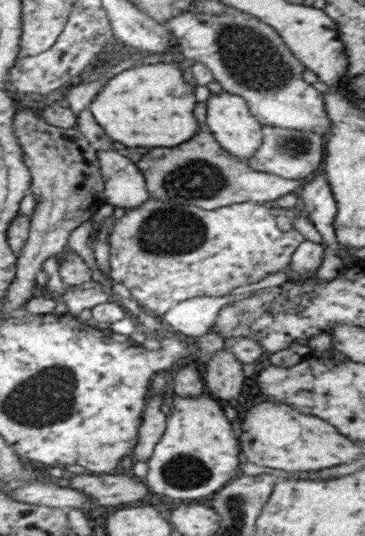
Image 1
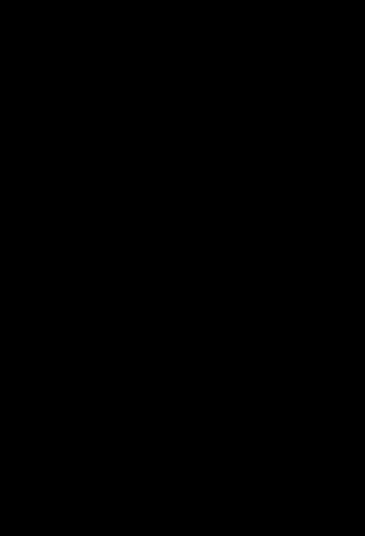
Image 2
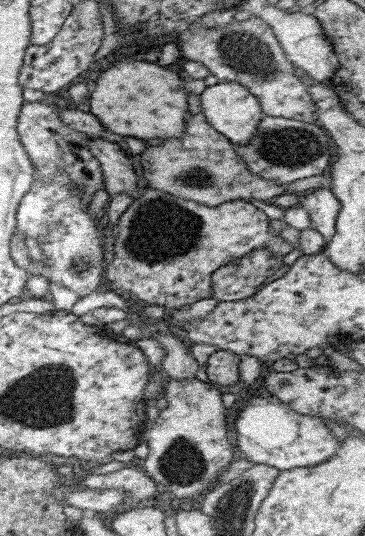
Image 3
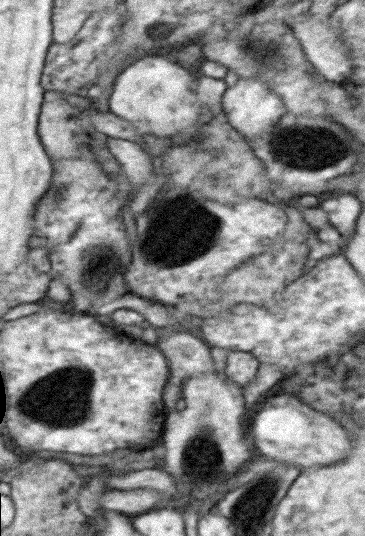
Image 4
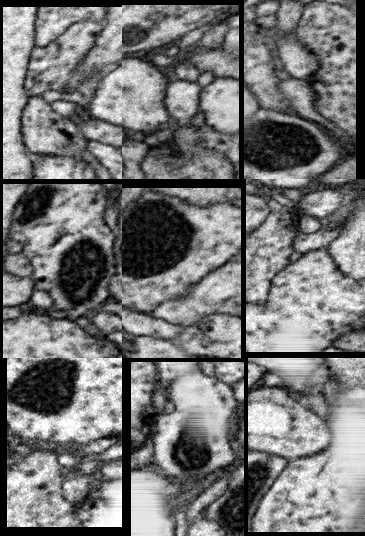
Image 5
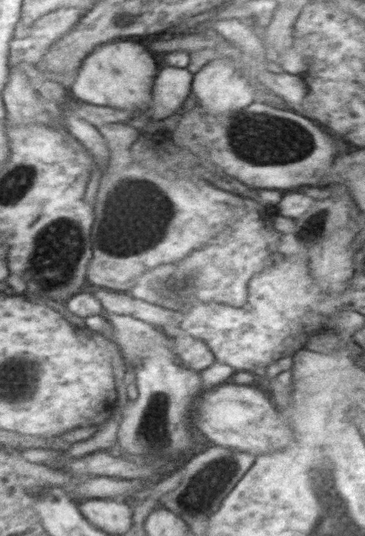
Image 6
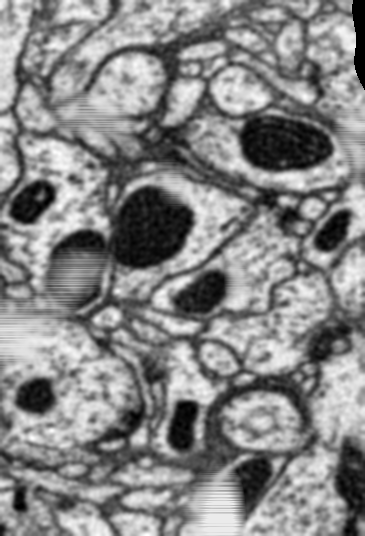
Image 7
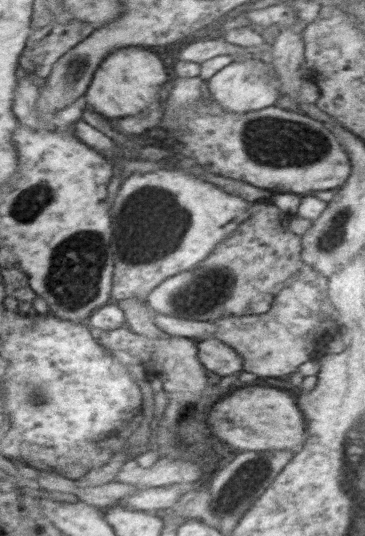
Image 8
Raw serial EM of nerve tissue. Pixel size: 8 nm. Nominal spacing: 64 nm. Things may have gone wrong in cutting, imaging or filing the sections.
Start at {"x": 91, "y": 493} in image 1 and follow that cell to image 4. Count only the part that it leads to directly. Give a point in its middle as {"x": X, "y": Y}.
{"x": 161, "y": 481}

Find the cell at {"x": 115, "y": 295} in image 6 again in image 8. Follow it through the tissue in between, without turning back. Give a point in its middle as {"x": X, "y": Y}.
{"x": 194, "y": 330}

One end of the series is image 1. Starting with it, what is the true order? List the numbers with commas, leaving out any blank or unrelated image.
1, 3, 4, 5, 6, 7, 8

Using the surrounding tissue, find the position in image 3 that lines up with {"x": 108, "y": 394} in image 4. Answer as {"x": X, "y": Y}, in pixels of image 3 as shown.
{"x": 88, "y": 393}

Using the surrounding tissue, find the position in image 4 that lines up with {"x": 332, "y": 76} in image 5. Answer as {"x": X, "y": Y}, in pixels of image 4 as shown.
{"x": 361, "y": 77}

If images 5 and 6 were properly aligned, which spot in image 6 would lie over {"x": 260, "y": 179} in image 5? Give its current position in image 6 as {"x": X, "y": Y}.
{"x": 240, "y": 179}

